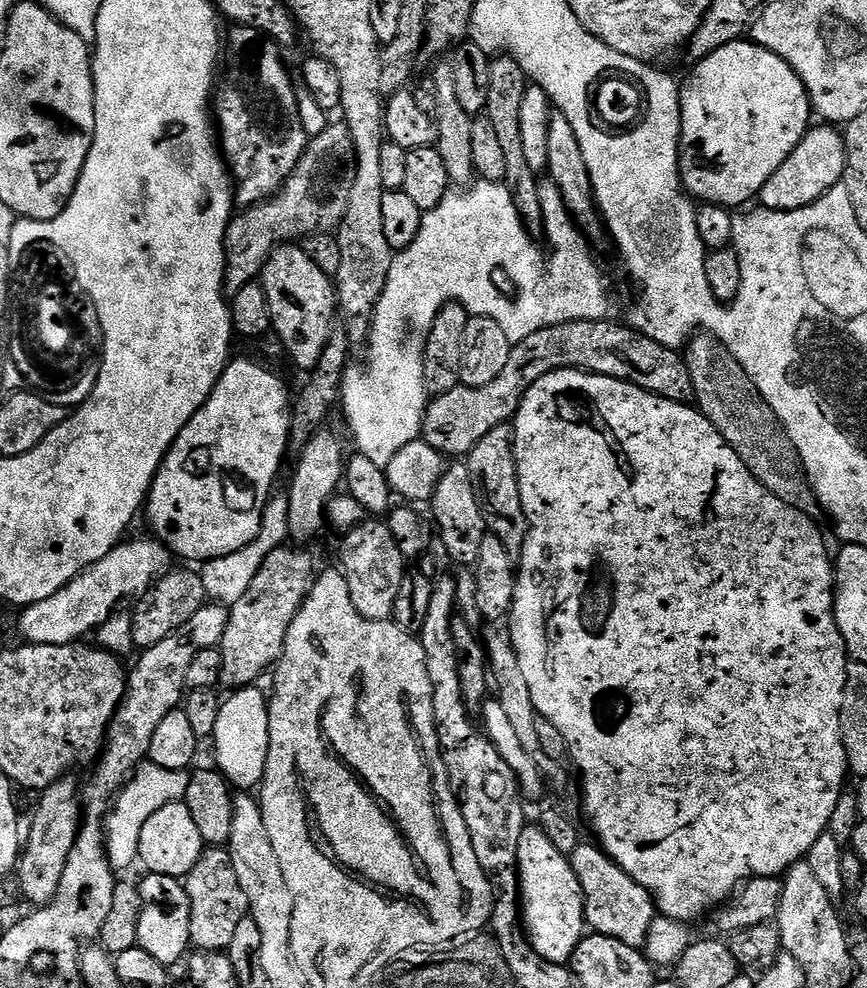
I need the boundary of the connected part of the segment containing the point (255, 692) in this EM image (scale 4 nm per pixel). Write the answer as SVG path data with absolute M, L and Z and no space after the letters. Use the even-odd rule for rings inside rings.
M254 686L237 688L223 697L218 710L218 726L211 739L216 743L216 764L221 776L236 790L252 790L264 779L270 746L269 697Z

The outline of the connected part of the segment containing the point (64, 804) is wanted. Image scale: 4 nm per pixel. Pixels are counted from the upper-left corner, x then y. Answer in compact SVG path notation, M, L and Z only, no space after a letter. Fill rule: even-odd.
M72 778L54 782L39 793L40 805L32 816L32 825L27 825L26 839L15 879L20 879L20 892L32 903L32 906L47 906L58 894L58 882L62 882L62 870L66 870L66 858L70 858L70 850L80 833L82 823L82 788Z

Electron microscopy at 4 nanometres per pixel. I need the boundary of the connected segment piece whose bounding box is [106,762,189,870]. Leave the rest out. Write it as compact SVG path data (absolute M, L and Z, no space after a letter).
M145 762L136 769L131 780L120 790L107 817L106 817L106 843L108 846L108 860L113 869L128 868L137 863L140 854L140 839L142 826L162 806L183 801L188 785L189 773L178 770L162 770L162 766L154 766Z

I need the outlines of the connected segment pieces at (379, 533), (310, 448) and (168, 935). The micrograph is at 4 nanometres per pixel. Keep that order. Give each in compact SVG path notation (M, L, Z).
M368 518L347 533L343 540L339 567L344 573L350 598L358 614L362 614L368 620L389 619L394 610L394 602L398 602L398 590L402 590L406 582L404 576L406 557L398 550L398 542L394 542L394 534L390 534L387 523L376 518Z
M328 431L316 432L314 438L310 438L310 442L298 453L296 469L292 472L292 485L286 489L289 500L288 534L300 546L308 546L320 531L325 531L328 504L342 488L346 451L339 434Z
M148 872L144 881L139 881L142 914L138 914L138 947L146 950L157 962L173 966L189 955L190 898L183 883L175 876Z

